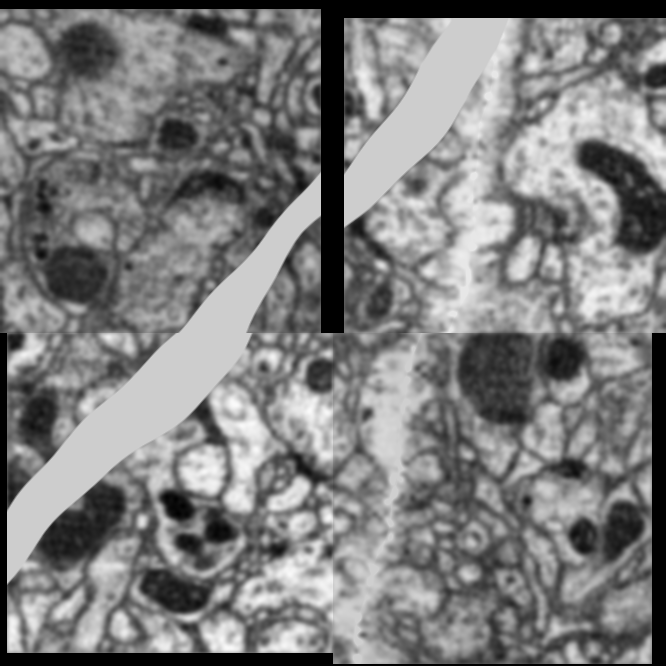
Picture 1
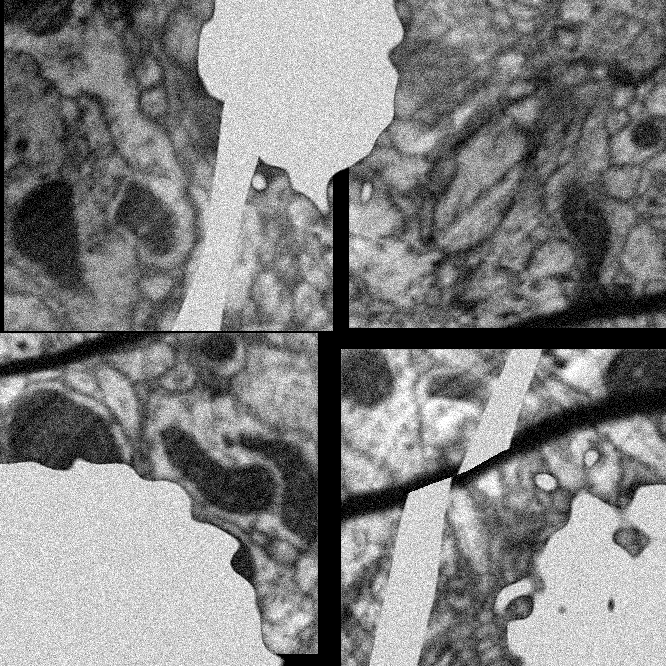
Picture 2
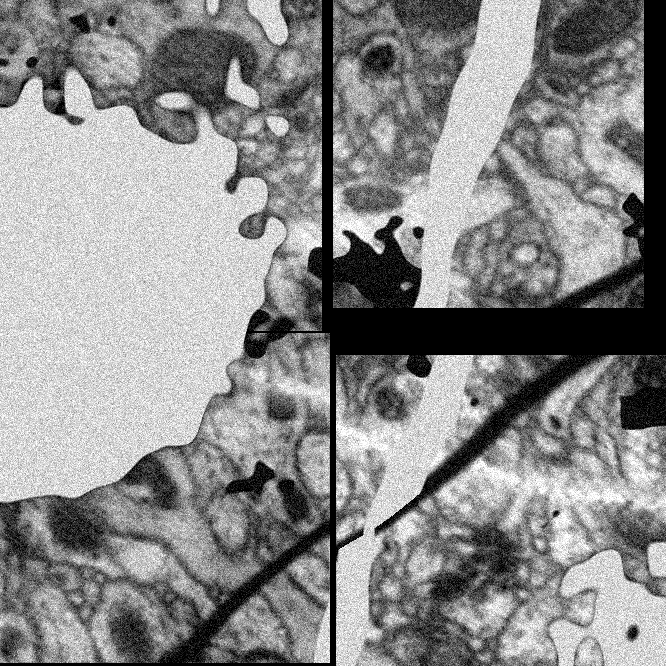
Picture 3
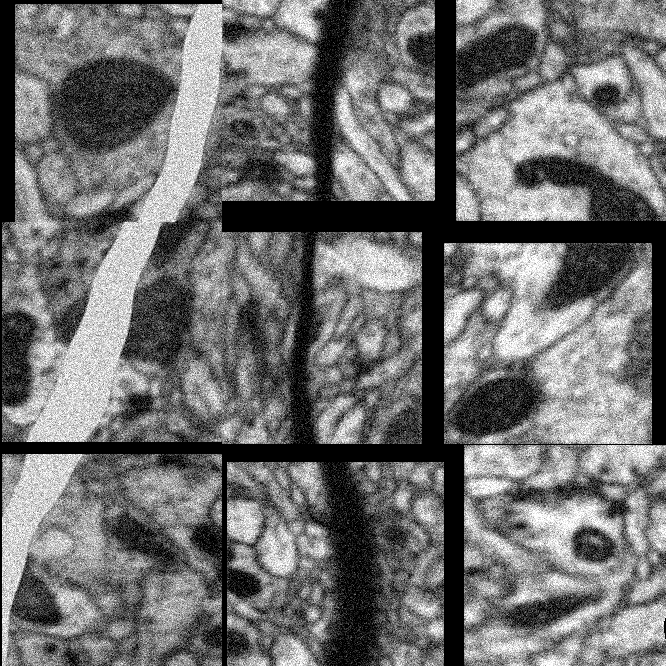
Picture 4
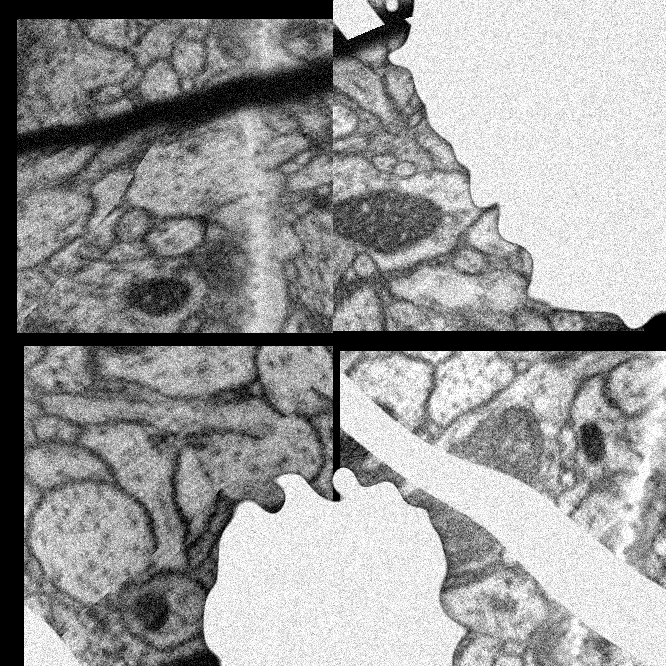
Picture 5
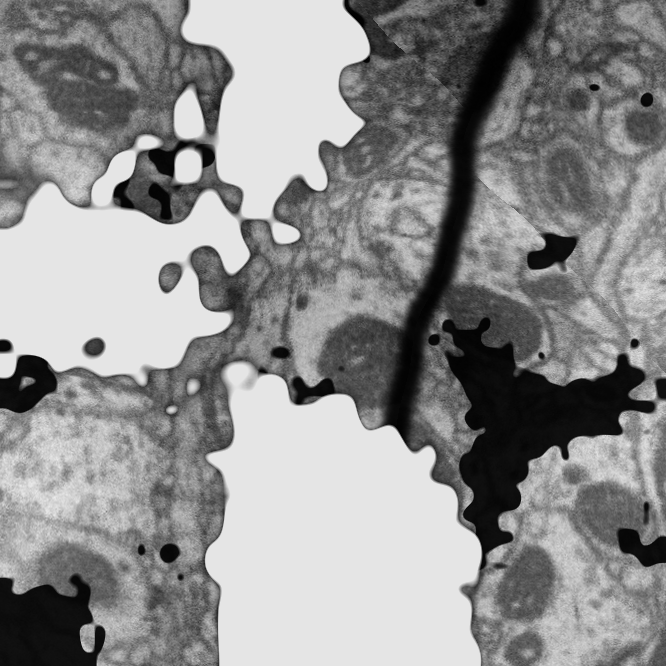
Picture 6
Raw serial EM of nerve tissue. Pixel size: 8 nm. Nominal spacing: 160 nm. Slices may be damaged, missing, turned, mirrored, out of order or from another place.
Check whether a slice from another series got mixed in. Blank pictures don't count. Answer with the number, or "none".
5

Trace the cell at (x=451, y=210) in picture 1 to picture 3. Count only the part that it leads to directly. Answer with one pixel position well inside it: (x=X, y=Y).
(x=558, y=146)

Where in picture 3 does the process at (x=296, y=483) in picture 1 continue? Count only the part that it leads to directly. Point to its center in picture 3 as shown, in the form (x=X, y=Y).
(x=407, y=521)

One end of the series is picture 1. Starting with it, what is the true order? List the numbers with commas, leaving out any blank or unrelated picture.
1, 4, 3, 6, 2

